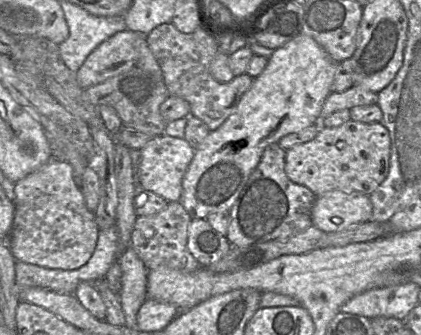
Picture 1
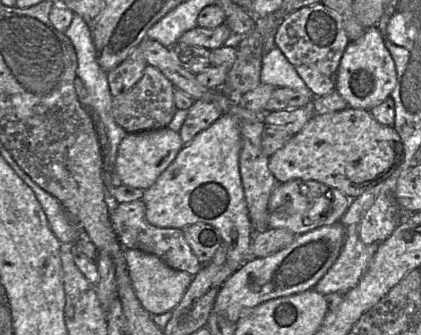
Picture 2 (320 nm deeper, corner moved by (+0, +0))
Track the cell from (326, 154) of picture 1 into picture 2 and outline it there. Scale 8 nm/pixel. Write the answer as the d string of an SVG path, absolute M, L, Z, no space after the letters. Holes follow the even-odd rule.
M347 107L341 111L314 114L301 131L269 157L268 168L278 183L291 180L313 180L338 189L355 199L387 179L400 166L404 149L393 126L380 124L369 110Z

